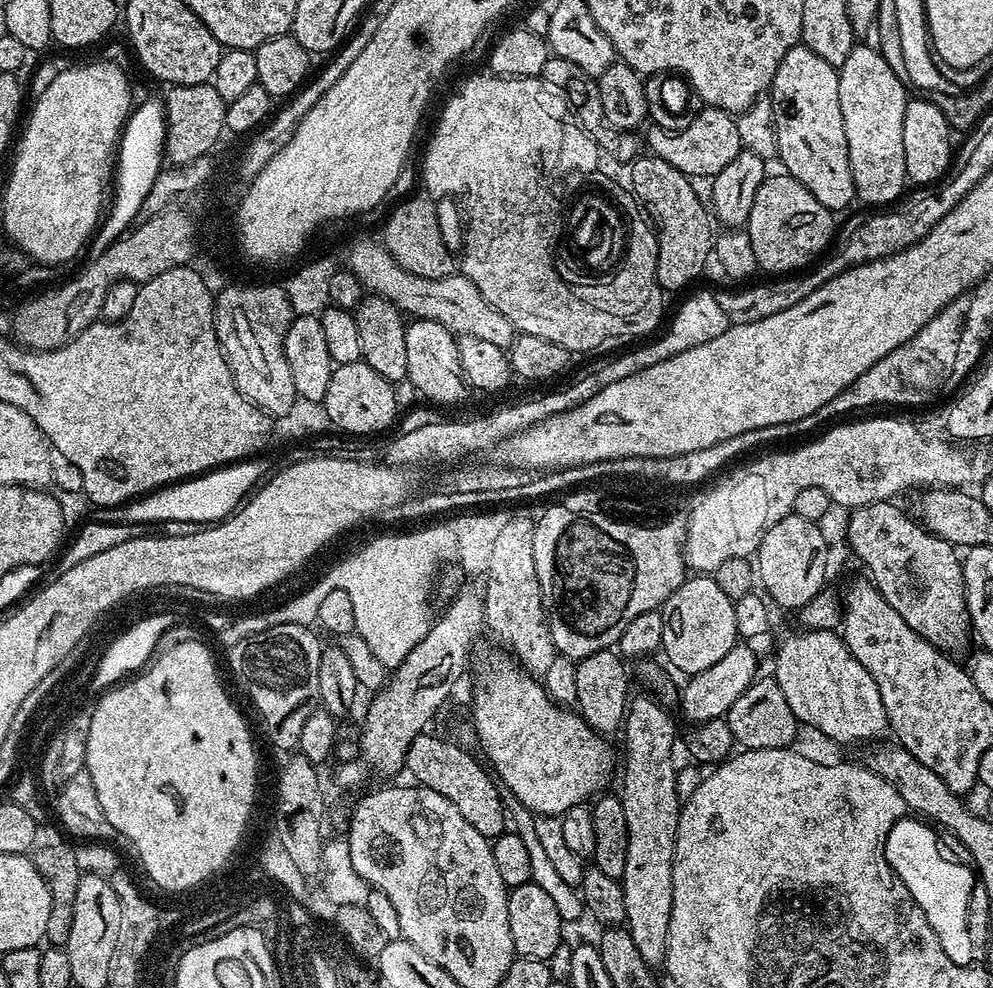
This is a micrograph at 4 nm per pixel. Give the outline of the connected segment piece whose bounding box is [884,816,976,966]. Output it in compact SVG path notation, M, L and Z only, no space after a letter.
M914 816L898 820L884 841L884 856L938 934L946 956L956 965L970 966L973 963L973 946L970 932L966 930L966 909L976 876L969 865L944 856L938 838L930 827Z

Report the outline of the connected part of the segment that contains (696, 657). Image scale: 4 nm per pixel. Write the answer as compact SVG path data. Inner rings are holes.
M708 574L689 575L683 584L672 591L670 598L664 601L660 617L662 618L660 648L668 655L669 662L678 671L688 672L689 677L698 675L702 670L710 670L710 666L714 666L714 662L718 662L718 658L728 653L738 640L734 622L734 601L726 594L722 594L718 582L714 582Z

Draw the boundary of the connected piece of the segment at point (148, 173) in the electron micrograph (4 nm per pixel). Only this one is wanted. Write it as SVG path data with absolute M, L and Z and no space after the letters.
M160 98L158 100L144 100L140 105L138 104L135 105L134 111L129 115L124 125L118 145L118 155L114 160L116 201L112 204L112 213L109 216L107 213L103 217L98 231L90 240L90 248L93 248L93 253L96 254L110 247L115 240L121 239L122 233L133 223L139 207L142 206L143 200L149 194L151 187L154 186L155 179L158 178L166 160L164 151L164 137L166 135L164 100Z

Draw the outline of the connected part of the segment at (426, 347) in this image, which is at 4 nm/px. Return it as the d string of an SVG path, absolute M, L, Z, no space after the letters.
M413 319L406 327L407 383L436 404L460 404L470 393L470 383L460 361L460 346L450 328L437 320Z

